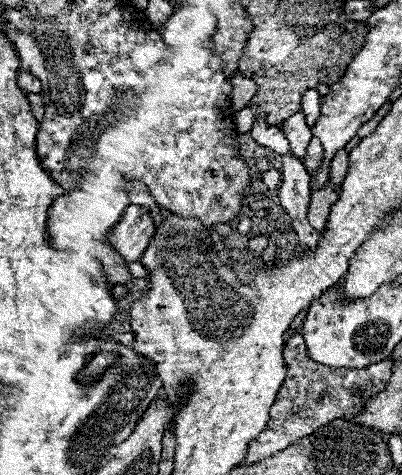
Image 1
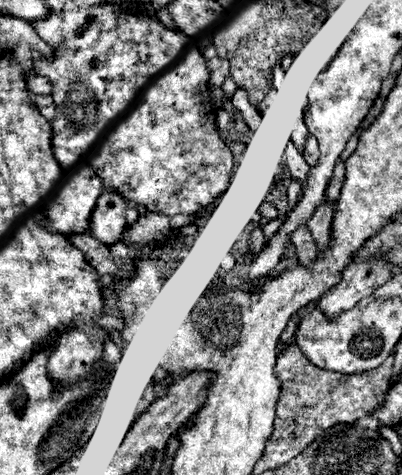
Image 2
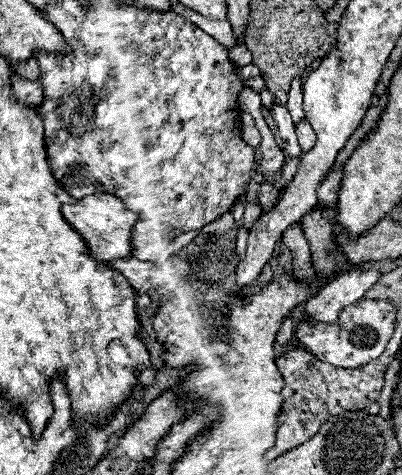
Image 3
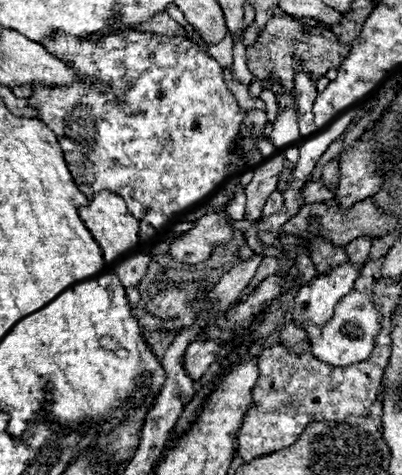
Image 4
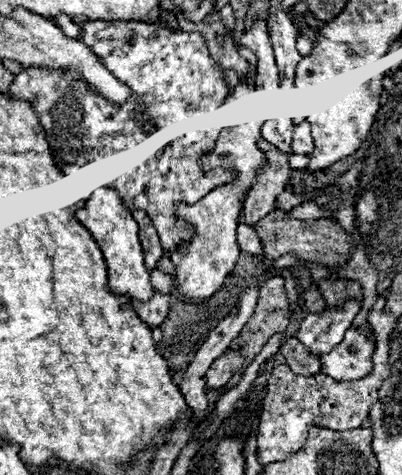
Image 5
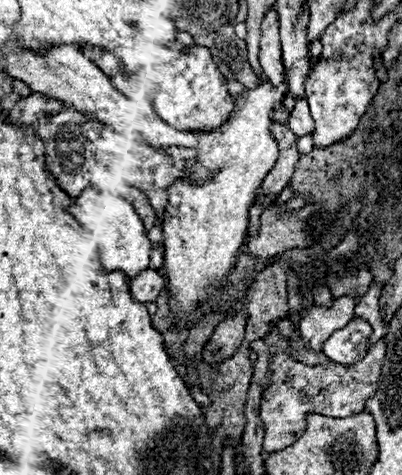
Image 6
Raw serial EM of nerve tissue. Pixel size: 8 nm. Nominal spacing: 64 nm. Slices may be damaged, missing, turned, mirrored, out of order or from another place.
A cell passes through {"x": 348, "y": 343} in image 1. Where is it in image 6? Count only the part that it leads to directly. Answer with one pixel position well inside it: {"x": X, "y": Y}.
{"x": 350, "y": 345}

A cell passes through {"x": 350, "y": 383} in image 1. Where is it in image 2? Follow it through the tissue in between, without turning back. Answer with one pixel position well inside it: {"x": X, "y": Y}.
{"x": 312, "y": 400}

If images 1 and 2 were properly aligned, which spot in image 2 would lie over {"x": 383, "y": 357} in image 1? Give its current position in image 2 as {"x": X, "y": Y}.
{"x": 379, "y": 360}

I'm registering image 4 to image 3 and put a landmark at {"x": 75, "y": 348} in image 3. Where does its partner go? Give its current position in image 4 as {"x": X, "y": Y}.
{"x": 66, "y": 344}

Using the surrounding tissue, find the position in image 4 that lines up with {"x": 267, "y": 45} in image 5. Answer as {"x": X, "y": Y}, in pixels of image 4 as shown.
{"x": 284, "y": 83}

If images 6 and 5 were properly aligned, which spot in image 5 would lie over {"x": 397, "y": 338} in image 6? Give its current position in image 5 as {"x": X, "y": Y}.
{"x": 391, "y": 353}

